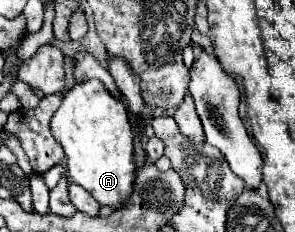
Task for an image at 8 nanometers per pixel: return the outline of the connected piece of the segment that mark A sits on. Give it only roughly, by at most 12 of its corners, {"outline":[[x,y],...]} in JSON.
{"outline":[[77,82],[51,120],[67,176],[119,208],[133,186],[125,104]]}

